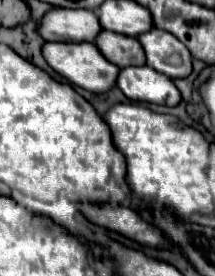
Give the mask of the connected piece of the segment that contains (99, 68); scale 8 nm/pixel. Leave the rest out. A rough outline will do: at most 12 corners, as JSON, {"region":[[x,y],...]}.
{"region":[[48,42],[58,74],[94,94],[116,84],[120,68],[90,42]]}

